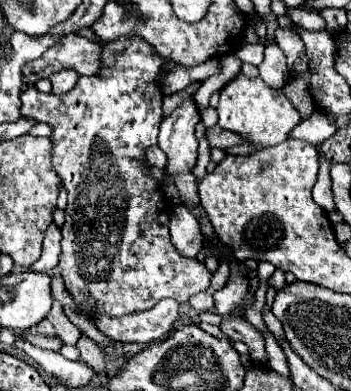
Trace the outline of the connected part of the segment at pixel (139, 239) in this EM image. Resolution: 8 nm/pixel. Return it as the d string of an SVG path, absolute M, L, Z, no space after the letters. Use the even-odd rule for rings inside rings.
M123 35L103 45L101 65L103 75L79 77L77 85L65 95L39 93L31 85L23 93L21 107L23 117L35 119L37 123L47 123L53 129L49 135L53 143L53 169L67 189L59 269L71 299L87 319L93 319L95 315L121 317L135 311L145 311L165 297L185 303L191 295L207 289L211 281L211 273L205 265L197 259L181 257L169 241L167 225L171 207L165 207L165 195L159 183L149 175L149 165L145 161L145 149L157 143L159 123L163 117L163 91L159 89L163 61L141 37ZM89 301L95 301L95 309L89 307Z

